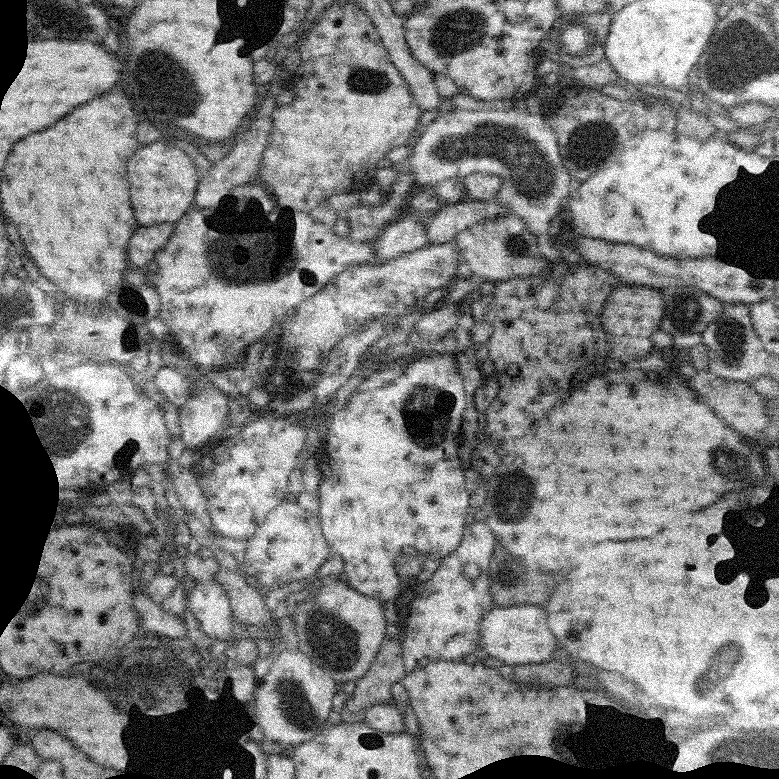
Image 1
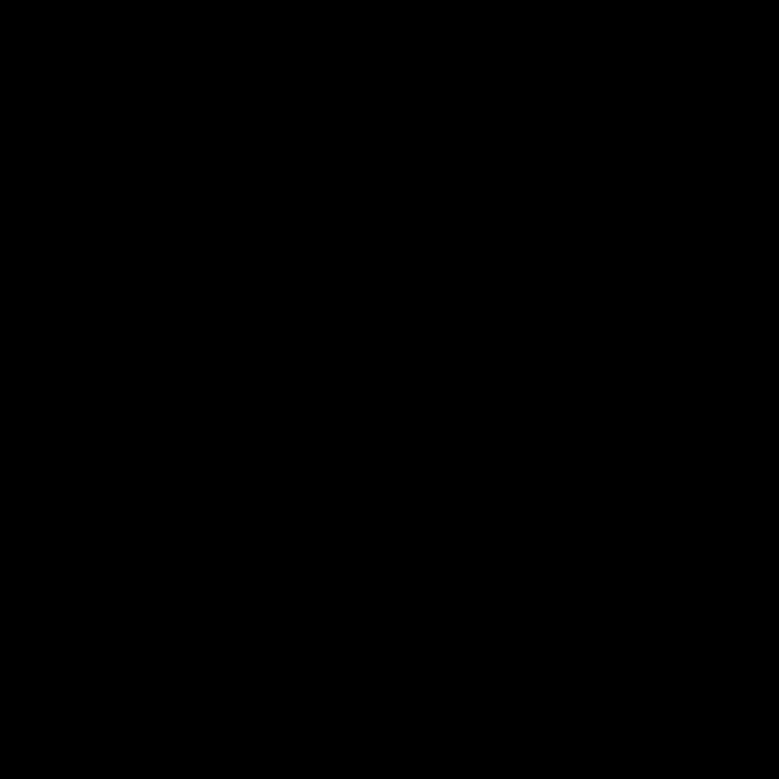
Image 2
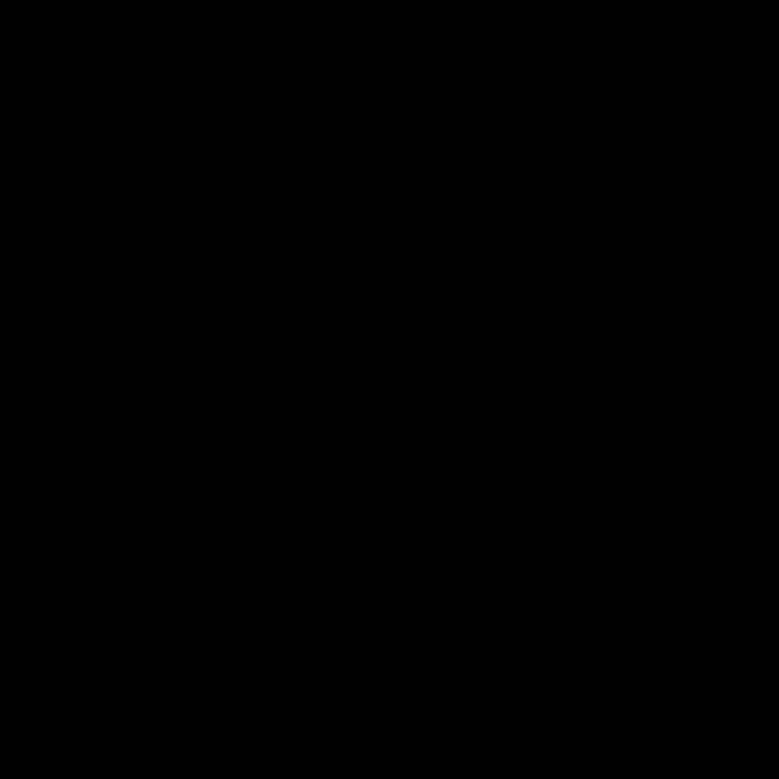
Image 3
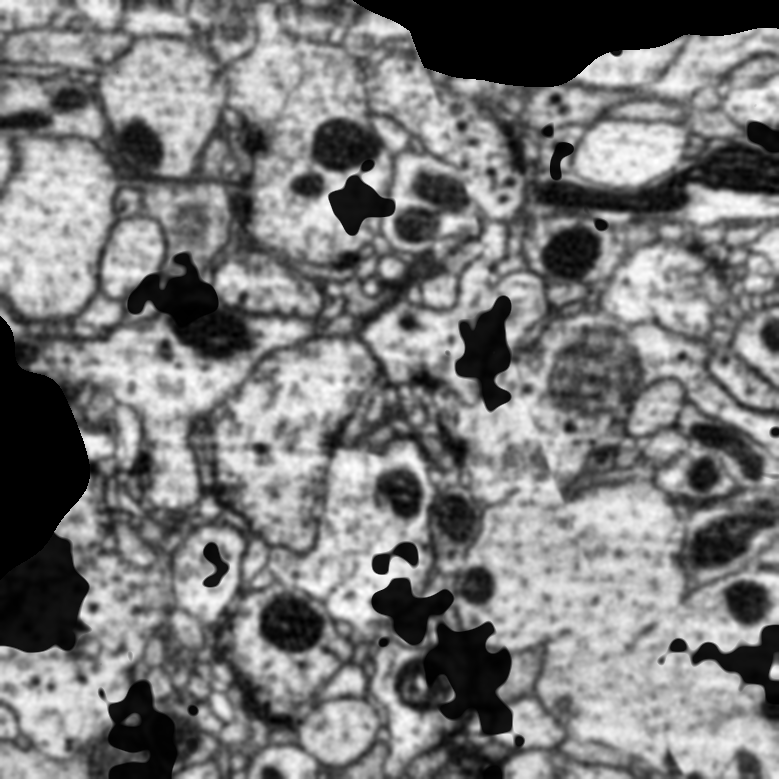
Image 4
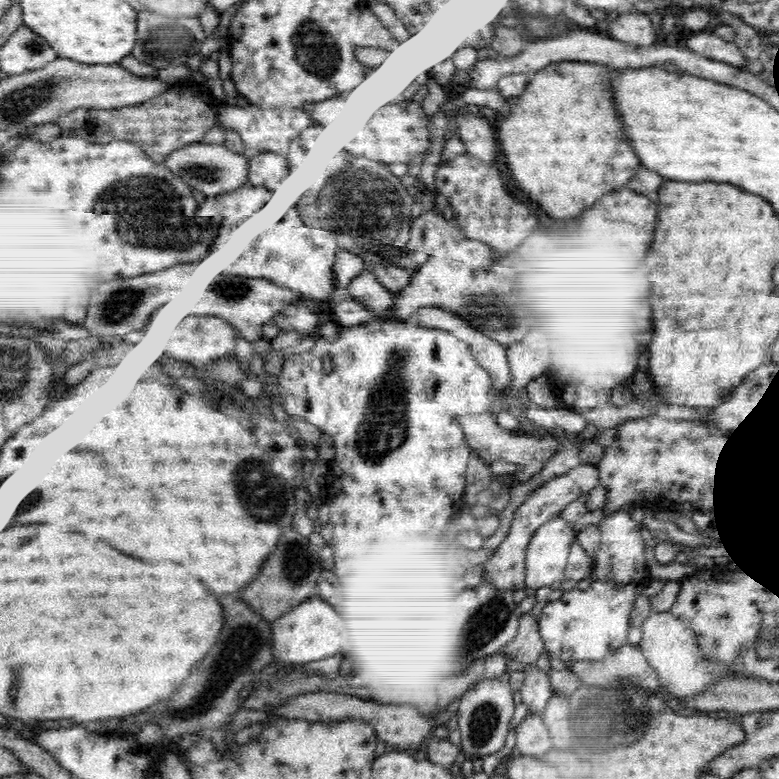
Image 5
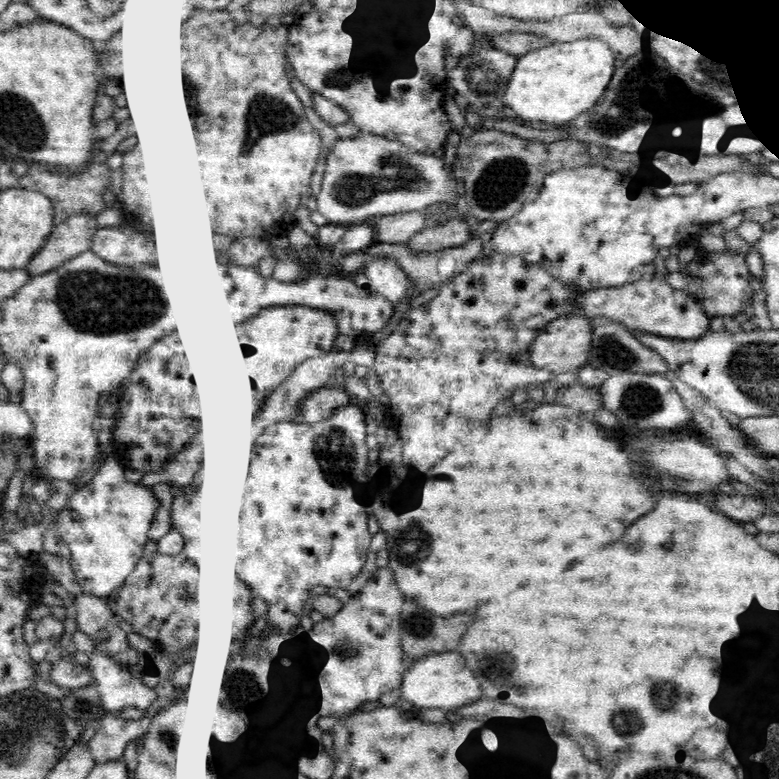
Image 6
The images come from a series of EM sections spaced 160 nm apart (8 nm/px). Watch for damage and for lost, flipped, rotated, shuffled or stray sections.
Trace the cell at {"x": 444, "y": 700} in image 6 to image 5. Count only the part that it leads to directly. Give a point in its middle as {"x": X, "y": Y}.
{"x": 314, "y": 631}

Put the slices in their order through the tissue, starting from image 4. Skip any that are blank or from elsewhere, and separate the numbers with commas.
4, 6, 1, 5

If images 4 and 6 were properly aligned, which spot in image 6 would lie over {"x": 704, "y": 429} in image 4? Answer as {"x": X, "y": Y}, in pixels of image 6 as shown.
{"x": 629, "y": 358}

